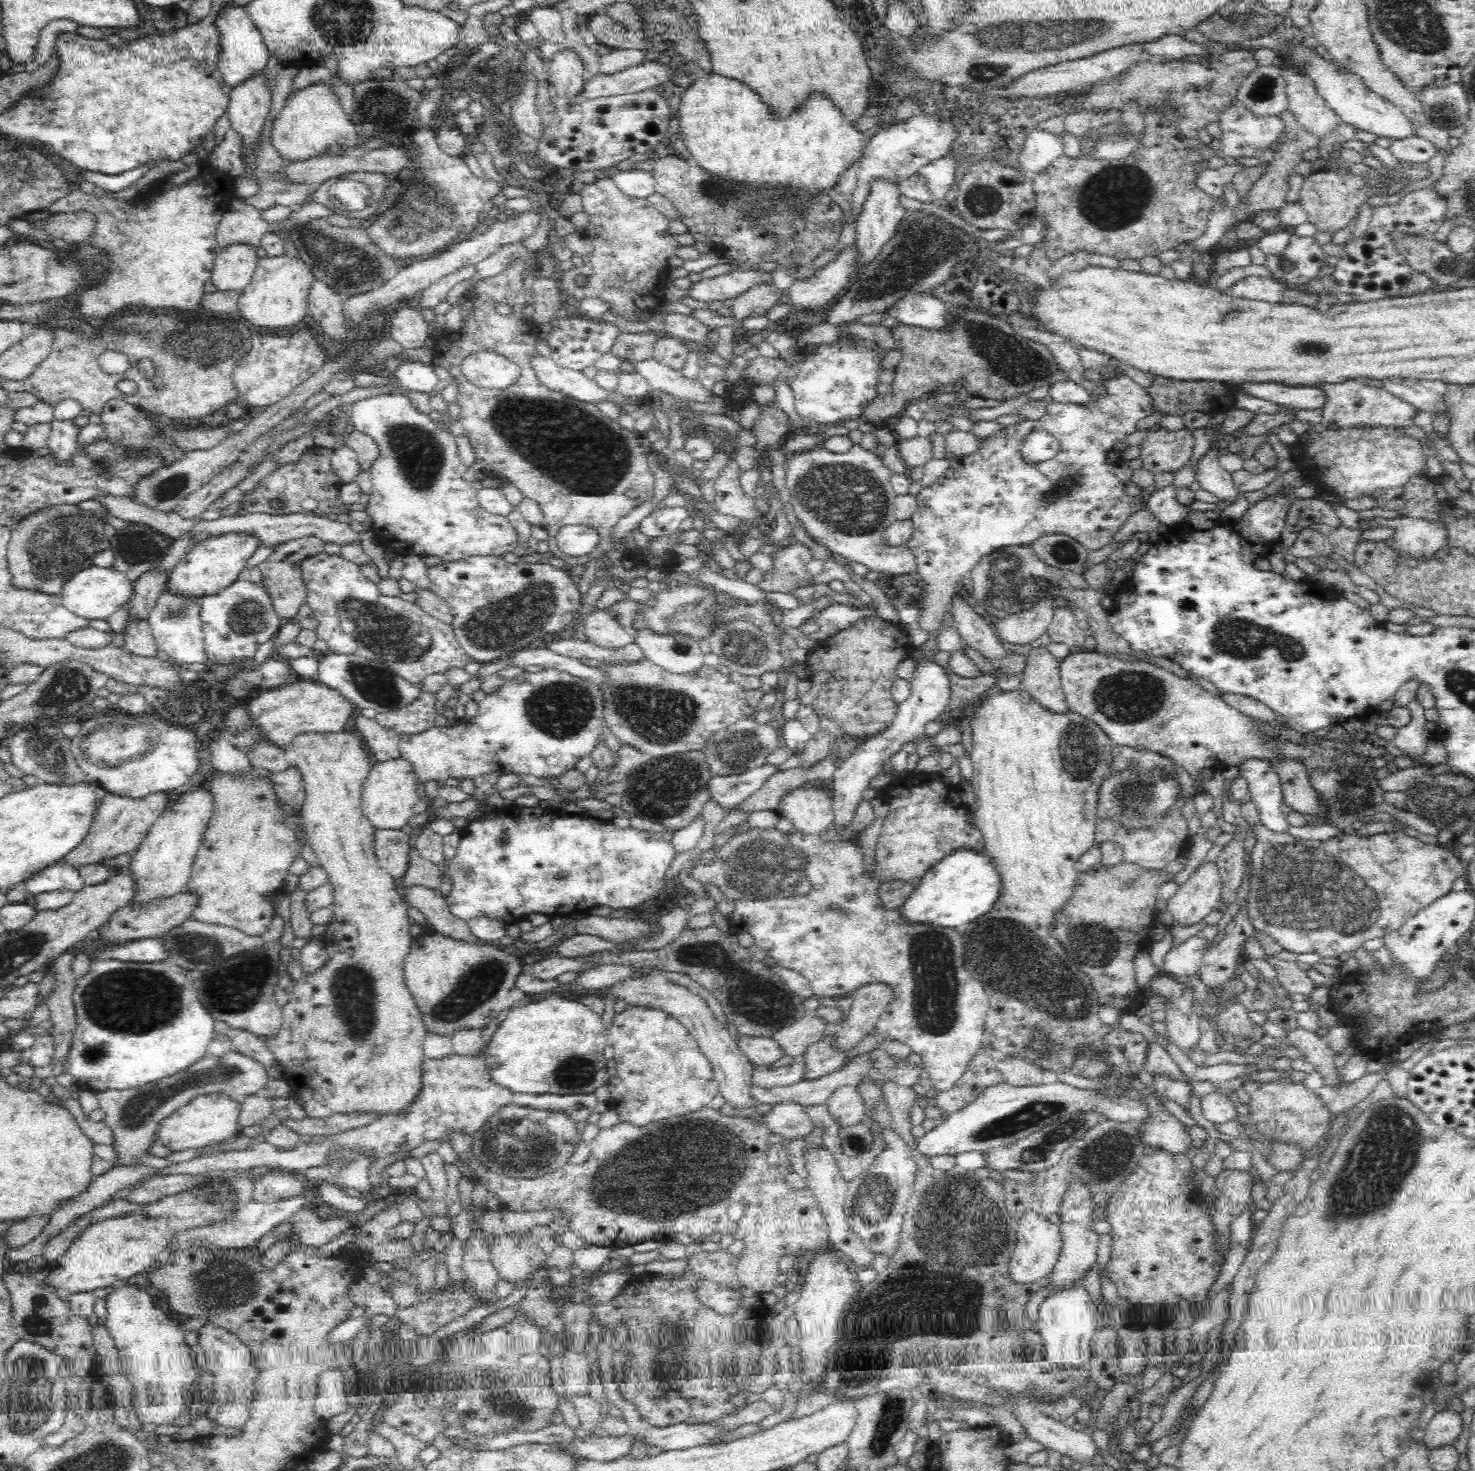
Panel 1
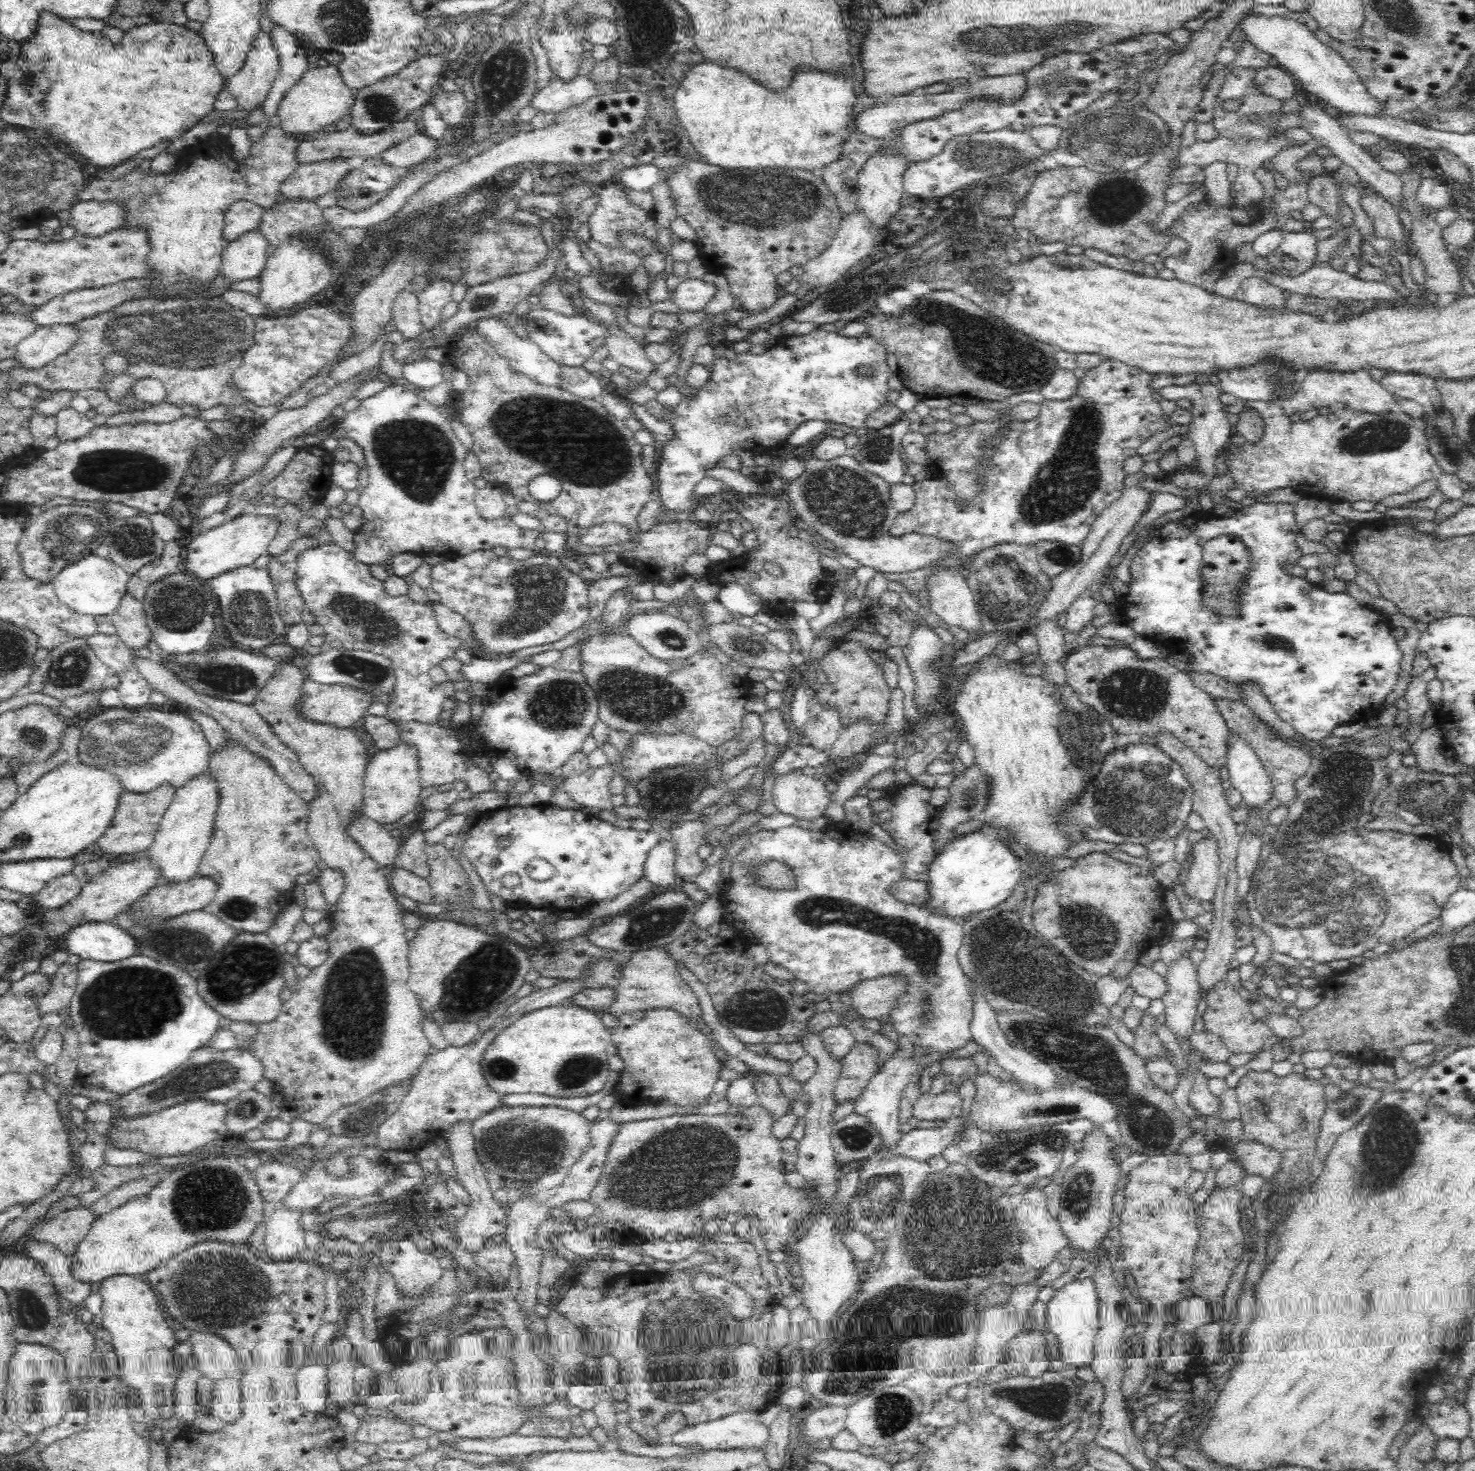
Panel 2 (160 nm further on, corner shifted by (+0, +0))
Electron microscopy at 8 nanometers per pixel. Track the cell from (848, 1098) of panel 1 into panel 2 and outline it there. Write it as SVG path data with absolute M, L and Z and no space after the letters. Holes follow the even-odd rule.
M856 1042L854 1048L842 1058L841 1074L834 1087L835 1104L854 1102L866 1084L874 1077L875 1058L881 1052L866 1042Z

